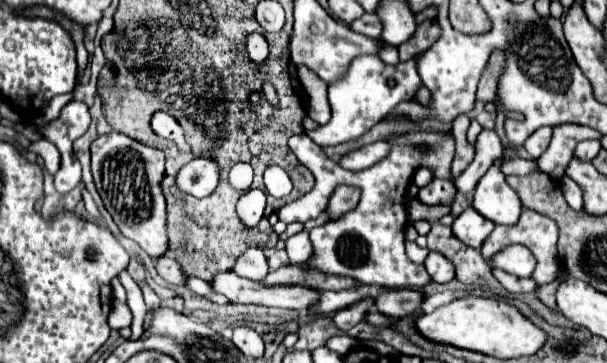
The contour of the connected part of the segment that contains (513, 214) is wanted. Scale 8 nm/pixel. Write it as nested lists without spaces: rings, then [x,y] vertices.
[[[496,160],[494,166],[480,178],[474,194],[474,208],[494,224],[514,226],[520,218],[522,204],[518,194],[506,184],[500,164],[502,160]]]

